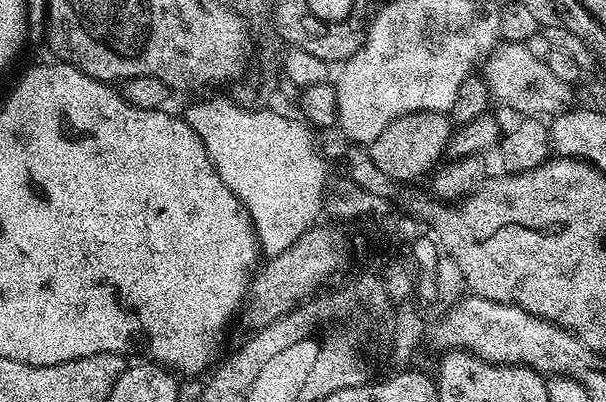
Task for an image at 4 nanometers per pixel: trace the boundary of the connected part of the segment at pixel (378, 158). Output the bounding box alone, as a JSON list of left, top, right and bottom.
[368,109,452,183]

